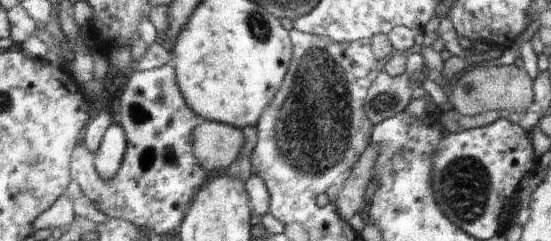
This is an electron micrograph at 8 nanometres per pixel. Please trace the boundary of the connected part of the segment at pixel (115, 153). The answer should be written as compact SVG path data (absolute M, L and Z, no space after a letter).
M114 122L106 129L100 146L94 152L96 172L105 181L112 180L122 168L126 151L125 129Z

